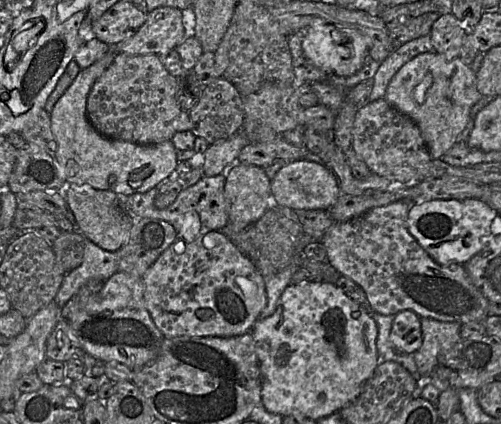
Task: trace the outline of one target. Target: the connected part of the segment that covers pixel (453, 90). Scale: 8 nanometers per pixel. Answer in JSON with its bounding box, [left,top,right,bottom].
[383,52,480,161]

